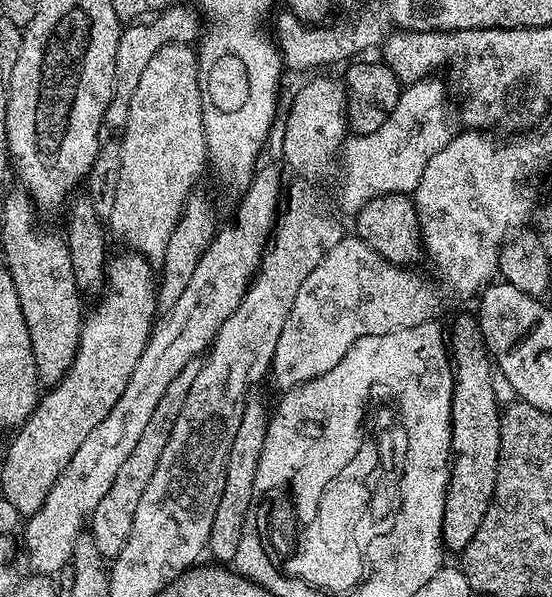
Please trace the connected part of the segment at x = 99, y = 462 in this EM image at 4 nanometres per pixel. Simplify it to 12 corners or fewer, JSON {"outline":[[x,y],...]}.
{"outline":[[263,167],[190,285],[155,320],[114,409],[27,516],[52,577],[180,370],[207,352],[264,257],[281,202]]}

